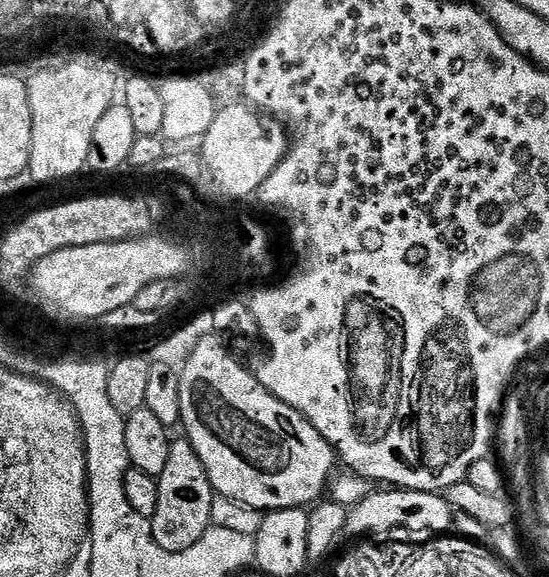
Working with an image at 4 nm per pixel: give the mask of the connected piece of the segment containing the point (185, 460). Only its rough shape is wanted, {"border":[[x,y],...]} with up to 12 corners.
{"border":[[188,439],[170,442],[156,476],[155,541],[192,552],[215,492]]}

